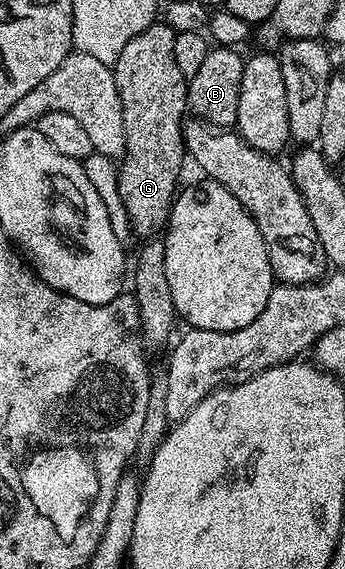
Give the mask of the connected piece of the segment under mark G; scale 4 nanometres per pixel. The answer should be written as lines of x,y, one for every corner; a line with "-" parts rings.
154,24
149,26
135,40
130,40
127,48
119,52
119,60
112,67
115,88
121,101
123,132
125,133
125,153
119,162
117,172
118,192
122,200
122,210
129,218
129,229
138,239
154,237
164,231
169,220
169,208
178,193
177,177
181,165
187,159
185,149
185,128
189,83
175,64
175,33
171,26

